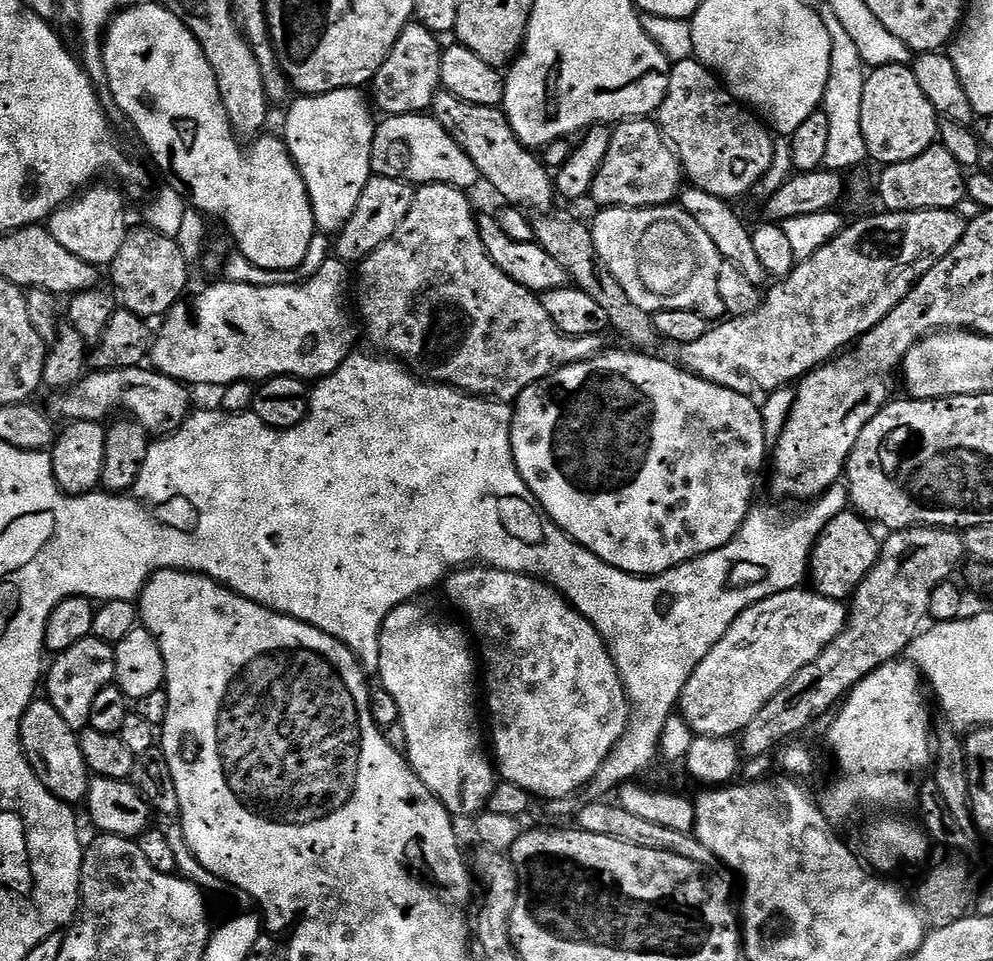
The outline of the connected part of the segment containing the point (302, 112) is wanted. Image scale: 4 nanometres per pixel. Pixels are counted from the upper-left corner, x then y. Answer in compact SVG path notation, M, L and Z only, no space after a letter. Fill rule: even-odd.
M343 88L320 96L297 97L284 122L282 138L303 176L316 225L331 234L339 233L353 217L374 175L375 111L363 92L360 88Z

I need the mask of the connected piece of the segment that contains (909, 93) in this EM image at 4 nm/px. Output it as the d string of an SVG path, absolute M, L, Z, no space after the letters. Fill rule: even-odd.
M887 64L867 73L862 99L862 132L865 134L868 155L880 166L918 158L937 143L941 117L936 107L918 86L918 78L907 64Z

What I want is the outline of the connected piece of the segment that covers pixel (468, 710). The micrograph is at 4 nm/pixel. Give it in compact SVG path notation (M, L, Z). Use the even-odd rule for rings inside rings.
M424 602L403 604L387 616L380 633L379 683L398 702L401 723L406 728L406 758L419 779L443 801L445 807L454 810L457 804L462 803L464 811L478 814L487 807L498 785L496 768L480 722L482 710L478 708L478 658L466 630L464 633L458 623L420 603Z

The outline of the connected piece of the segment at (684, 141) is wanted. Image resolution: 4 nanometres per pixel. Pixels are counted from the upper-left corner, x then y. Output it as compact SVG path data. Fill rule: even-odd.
M695 58L673 63L670 86L658 113L658 123L669 144L676 149L687 179L703 192L713 192L715 196L723 196L729 202L735 201L735 196L746 195L772 168L776 148L772 145L773 133L766 127L765 121L755 111L741 104L728 91L717 73L704 67Z

